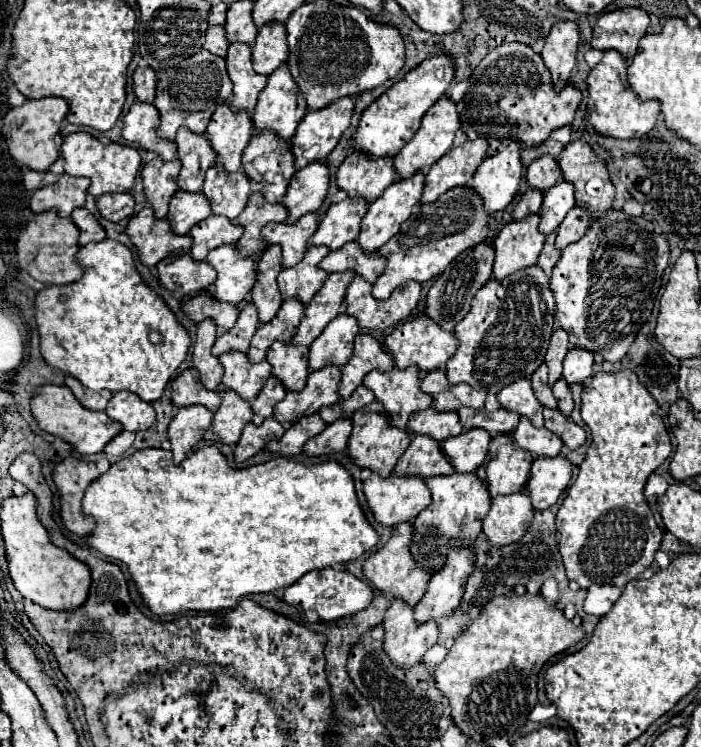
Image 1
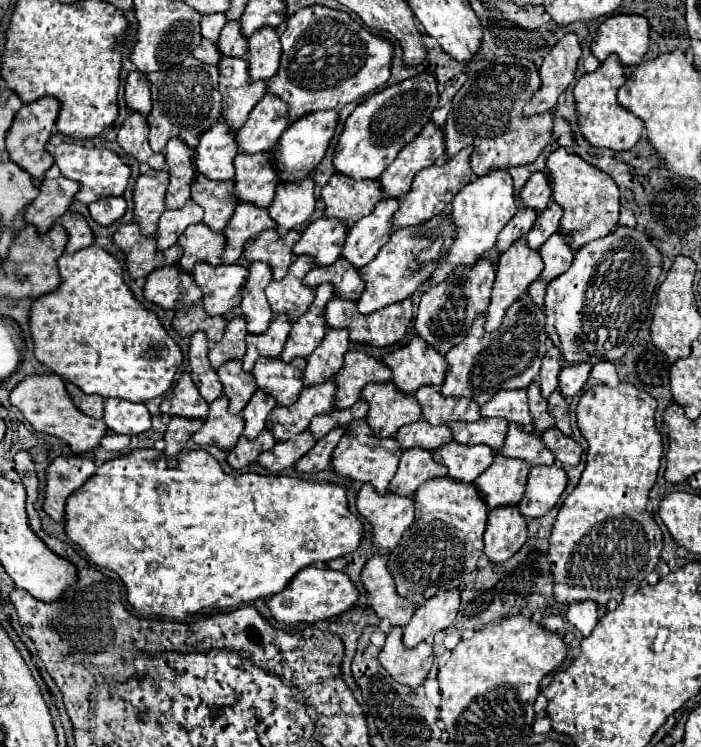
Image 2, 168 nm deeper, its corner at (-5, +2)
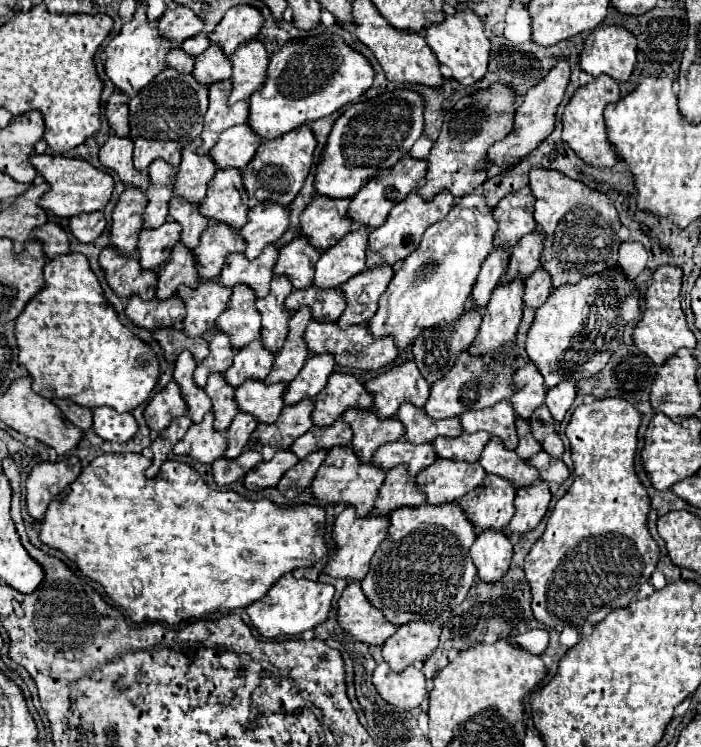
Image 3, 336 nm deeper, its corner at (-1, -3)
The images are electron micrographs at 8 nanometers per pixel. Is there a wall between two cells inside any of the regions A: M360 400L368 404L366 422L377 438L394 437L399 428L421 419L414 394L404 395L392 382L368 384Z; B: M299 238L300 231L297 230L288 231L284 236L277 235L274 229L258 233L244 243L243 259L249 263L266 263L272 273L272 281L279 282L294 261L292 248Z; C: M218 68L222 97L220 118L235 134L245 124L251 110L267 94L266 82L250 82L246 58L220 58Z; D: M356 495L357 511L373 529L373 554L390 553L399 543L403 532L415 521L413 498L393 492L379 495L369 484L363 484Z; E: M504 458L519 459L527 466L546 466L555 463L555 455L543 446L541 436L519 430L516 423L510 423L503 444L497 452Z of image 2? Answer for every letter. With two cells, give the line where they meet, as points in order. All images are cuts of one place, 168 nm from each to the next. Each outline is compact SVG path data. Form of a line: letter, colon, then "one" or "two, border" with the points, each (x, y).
A: one
B: one
C: one
D: one
E: one

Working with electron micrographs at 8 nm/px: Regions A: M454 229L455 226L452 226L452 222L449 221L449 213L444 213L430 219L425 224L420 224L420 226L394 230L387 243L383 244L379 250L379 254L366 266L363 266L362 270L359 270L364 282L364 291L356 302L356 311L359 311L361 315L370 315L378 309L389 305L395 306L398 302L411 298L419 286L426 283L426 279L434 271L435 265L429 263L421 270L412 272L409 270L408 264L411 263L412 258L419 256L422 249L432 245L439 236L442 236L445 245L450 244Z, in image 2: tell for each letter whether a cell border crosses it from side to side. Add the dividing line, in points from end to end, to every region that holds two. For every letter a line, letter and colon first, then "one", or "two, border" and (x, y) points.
A: one

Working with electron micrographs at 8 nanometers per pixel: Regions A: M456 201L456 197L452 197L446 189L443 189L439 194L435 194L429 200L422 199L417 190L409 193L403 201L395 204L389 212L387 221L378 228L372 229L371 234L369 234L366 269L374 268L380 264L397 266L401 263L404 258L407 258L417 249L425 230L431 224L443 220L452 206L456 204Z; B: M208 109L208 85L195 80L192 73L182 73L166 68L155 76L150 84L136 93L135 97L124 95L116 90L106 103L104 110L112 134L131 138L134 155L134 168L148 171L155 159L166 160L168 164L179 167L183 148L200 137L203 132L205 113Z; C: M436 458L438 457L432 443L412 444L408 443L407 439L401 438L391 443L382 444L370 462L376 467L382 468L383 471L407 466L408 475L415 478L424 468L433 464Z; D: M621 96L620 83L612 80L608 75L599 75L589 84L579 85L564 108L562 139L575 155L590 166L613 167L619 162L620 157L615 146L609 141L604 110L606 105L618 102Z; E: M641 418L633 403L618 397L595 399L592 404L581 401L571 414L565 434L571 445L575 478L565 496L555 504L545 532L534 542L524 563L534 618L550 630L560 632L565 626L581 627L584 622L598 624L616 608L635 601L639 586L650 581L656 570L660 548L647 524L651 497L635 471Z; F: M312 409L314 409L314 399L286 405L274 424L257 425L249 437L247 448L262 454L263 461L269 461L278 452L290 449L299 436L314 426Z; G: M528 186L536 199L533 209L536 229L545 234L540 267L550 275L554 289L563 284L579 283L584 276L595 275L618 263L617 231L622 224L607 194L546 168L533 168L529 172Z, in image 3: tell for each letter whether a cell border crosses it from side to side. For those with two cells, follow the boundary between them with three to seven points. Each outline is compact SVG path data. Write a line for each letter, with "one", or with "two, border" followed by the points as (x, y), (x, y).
A: one
B: two, border (131, 97), (127, 102), (128, 134)
C: one
D: one
E: one
F: one
G: one

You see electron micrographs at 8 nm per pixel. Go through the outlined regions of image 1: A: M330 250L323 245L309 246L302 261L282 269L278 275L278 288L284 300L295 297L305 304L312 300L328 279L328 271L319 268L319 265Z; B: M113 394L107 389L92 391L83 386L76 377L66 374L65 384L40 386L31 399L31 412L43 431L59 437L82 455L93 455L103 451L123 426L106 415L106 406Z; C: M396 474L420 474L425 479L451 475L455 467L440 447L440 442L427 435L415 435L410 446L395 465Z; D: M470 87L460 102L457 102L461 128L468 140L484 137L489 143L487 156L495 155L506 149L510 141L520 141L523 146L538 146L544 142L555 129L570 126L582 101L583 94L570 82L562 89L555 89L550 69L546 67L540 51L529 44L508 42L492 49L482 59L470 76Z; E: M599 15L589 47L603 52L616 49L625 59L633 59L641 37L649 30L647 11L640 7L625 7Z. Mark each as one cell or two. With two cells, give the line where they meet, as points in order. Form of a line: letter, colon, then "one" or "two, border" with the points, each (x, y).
A: one
B: two, border (65, 383), (84, 406), (104, 411)
C: one
D: one
E: one

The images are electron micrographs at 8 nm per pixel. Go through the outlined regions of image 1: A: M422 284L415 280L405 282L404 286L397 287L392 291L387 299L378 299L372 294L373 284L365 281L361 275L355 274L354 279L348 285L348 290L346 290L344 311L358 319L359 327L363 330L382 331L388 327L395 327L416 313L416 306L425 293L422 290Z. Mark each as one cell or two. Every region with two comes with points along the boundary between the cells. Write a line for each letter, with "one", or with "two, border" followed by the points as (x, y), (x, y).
A: one

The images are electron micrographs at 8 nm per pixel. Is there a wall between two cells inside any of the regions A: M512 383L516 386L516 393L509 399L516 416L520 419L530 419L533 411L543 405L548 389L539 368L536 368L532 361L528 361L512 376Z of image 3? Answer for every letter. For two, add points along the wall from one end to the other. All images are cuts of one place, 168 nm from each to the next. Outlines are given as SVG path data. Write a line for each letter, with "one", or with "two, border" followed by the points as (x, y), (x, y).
A: one

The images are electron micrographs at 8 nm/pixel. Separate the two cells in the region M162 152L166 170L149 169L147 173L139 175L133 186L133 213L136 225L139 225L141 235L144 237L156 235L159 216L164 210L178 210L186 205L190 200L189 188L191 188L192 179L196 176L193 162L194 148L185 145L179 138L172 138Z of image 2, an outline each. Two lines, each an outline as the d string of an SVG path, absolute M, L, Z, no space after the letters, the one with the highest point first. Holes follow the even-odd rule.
M172 138L162 152L168 174L164 210L178 210L190 200L189 188L196 176L194 148L185 145L179 138Z
M149 169L139 175L133 186L133 213L141 235L156 235L159 216L164 212L164 196L167 192L168 174L166 170Z

